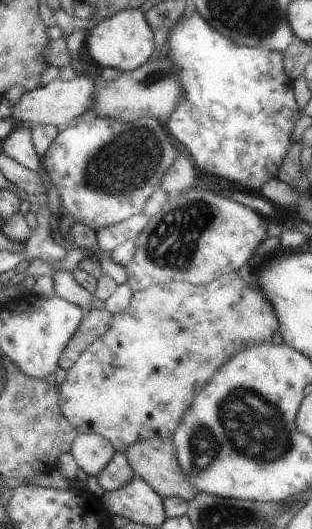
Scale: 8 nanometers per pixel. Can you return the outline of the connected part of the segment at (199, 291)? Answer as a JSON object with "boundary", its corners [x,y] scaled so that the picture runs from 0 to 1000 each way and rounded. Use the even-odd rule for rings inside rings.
{"boundary":[[[776,516],[747,520],[721,529],[686,529],[663,537],[609,539],[587,531],[538,533],[465,546],[462,552],[429,552],[410,580],[397,588],[362,594],[346,622],[314,637],[250,681],[250,686],[221,698],[218,713],[196,737],[196,771],[208,786],[253,811],[253,819],[314,820],[337,826],[362,847],[397,856],[442,832],[474,832],[484,826],[548,828],[577,803],[596,775],[609,769],[622,749],[667,724],[670,716],[718,690],[750,669],[795,660],[814,650],[865,647],[878,629],[894,626],[894,611],[862,565],[824,539],[814,520]]]}

